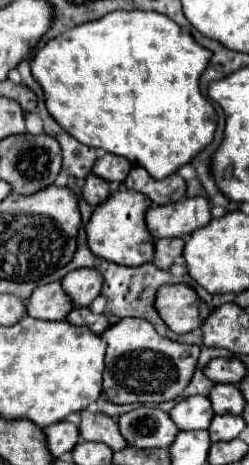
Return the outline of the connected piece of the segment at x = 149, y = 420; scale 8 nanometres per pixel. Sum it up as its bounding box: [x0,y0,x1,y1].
[117,406,177,448]

